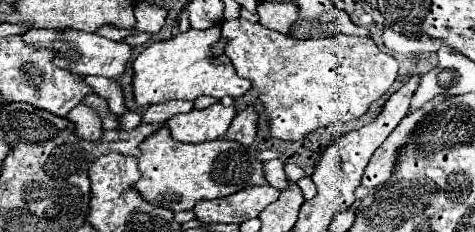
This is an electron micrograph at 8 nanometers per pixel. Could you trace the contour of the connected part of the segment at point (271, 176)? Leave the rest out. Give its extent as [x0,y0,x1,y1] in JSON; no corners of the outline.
[134,126,288,212]

